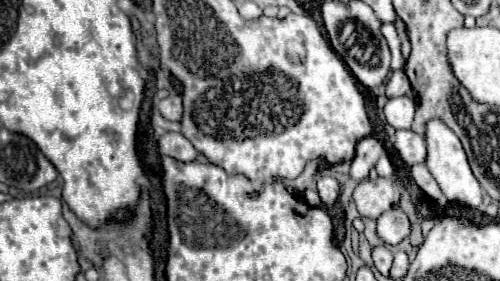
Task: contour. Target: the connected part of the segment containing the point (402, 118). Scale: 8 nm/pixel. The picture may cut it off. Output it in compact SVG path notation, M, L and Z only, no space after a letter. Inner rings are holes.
M392 97L384 105L384 115L386 115L386 121L394 129L410 129L412 119L414 119L414 109L416 109L416 103L412 99Z

